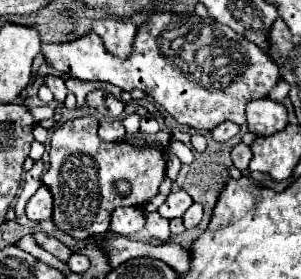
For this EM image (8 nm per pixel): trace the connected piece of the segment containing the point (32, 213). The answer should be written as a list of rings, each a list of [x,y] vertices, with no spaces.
[[[40,186],[38,192],[26,204],[26,216],[32,222],[42,222],[42,220],[50,220],[50,214],[52,214],[50,190],[46,190],[44,186]]]

